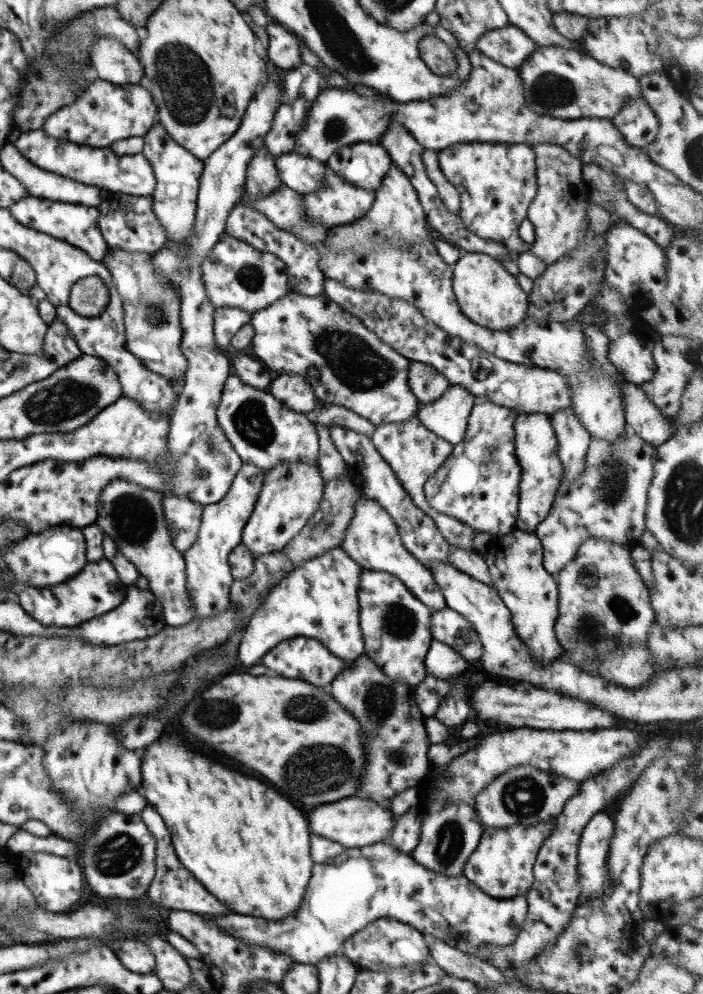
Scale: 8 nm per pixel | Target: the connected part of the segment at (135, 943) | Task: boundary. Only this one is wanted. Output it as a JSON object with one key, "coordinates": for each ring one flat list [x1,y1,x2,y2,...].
{"coordinates":[[137,938,126,939,114,953,124,968,131,972,148,974,155,971,154,952]]}

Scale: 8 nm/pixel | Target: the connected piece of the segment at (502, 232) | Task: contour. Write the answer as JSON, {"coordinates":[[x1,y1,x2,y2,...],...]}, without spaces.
{"coordinates":[[458,143,440,150,438,162,444,177,460,193,458,212,466,228,478,237,522,252,526,242,518,235,518,228,527,218,529,206,538,192,536,152,533,147,526,146,526,143]]}

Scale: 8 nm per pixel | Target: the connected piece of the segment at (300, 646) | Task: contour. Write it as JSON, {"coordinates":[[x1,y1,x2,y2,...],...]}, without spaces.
{"coordinates":[[294,637,280,642,276,648,271,648,260,662,271,670,276,670,280,676,286,678,302,678,306,682,312,682,316,686,330,684,342,670,354,665,354,661,344,662,335,654,330,654,327,648,324,648,318,640,306,637]]}

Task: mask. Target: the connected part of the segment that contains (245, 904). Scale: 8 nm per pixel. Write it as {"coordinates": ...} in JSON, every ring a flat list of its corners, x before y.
{"coordinates":[[175,721,170,723,169,726,170,728,167,726,162,731,162,736,158,740,154,740,141,752,142,780,140,790,146,797,148,804,163,818,166,828,170,831,171,843,174,845,179,861,206,887,206,890,210,894,218,898,219,902,226,904,234,914,262,917,274,922,280,922,290,914,296,914,297,909,301,906,302,899,305,898,306,887,308,887,308,881,310,881,310,875,312,875,314,866,313,858,310,856,310,839,312,835,310,832,312,831,308,830,306,818,300,814,298,808,292,806,292,804,295,804,292,800,288,802,286,798,282,798,280,794,276,794,272,788,264,786,260,780,246,778,244,774,240,774,236,770,230,770,230,768,222,766,220,762,210,760,204,754,196,752,192,746,188,746,182,740,182,736,180,736,178,730,172,730,172,728,176,728]]}

